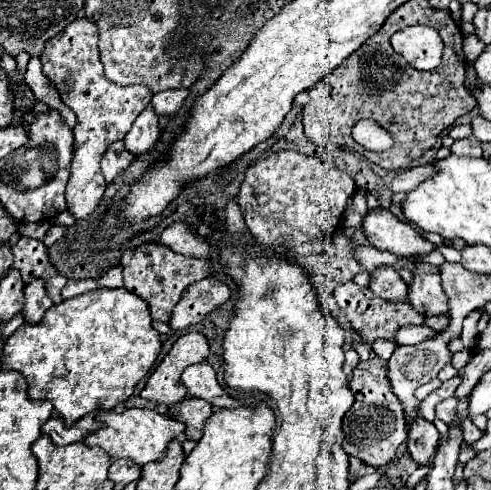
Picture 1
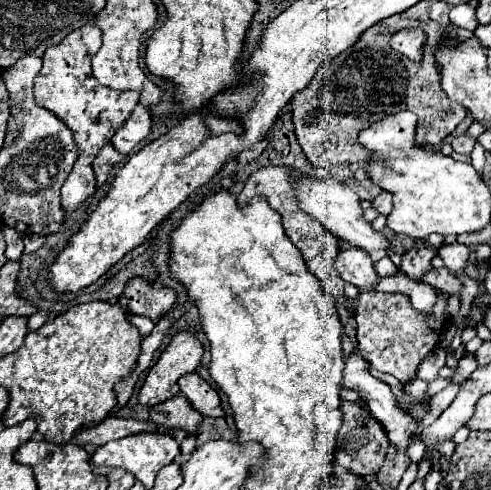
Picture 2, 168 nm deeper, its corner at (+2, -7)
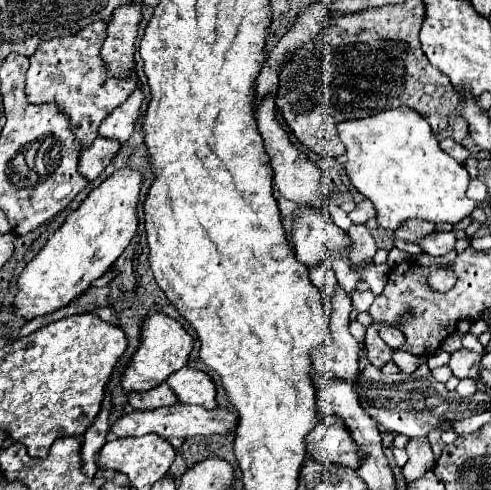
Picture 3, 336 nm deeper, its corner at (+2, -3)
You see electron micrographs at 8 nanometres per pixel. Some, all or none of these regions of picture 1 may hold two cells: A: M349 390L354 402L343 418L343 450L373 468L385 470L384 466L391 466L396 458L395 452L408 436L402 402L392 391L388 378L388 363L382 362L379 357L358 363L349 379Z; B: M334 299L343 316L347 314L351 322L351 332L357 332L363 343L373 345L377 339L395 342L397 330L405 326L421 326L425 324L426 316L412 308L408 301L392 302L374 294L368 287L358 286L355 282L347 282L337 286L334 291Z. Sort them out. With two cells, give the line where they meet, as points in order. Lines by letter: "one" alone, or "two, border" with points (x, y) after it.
A: one
B: one

